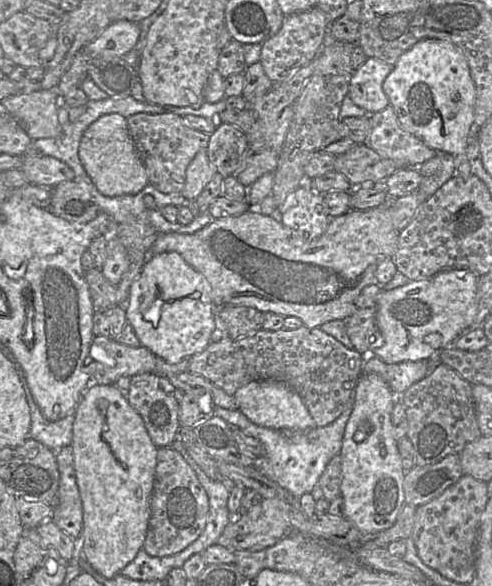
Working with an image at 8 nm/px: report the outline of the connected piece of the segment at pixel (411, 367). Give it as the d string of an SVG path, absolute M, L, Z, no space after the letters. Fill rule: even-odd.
M439 354L421 361L386 363L374 355L366 364L362 360L362 373L375 373L389 385L395 394L403 394L414 383L428 376L440 364Z

